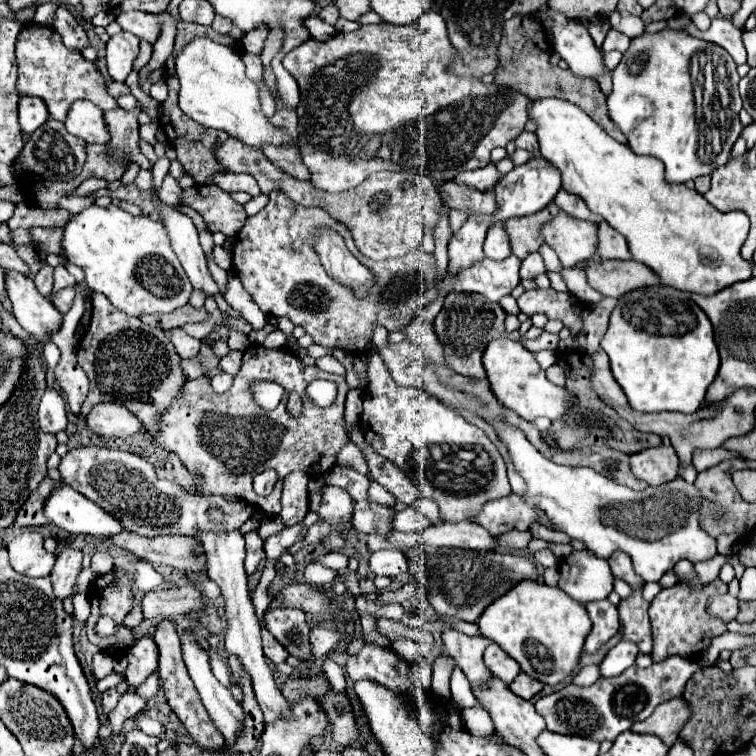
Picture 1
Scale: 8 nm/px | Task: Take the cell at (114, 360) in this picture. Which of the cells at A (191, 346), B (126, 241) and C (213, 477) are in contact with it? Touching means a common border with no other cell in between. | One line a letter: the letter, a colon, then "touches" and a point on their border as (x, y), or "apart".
A: touches (174, 346)
B: touches (114, 306)
C: touches (164, 410)

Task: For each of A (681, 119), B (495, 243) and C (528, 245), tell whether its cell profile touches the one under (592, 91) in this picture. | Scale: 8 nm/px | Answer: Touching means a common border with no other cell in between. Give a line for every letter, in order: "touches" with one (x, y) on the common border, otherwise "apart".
A: touches (614, 122)
B: apart
C: apart

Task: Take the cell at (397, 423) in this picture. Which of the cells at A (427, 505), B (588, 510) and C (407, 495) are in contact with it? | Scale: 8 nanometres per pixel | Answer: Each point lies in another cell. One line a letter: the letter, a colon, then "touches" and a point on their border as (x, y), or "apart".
A: touches (435, 502)
B: touches (484, 503)
C: touches (395, 465)

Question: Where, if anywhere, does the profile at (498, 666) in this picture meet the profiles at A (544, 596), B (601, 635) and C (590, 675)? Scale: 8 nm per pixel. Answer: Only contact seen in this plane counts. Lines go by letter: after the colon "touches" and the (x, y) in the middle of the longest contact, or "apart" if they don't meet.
A: touches (508, 654)
B: apart
C: apart

